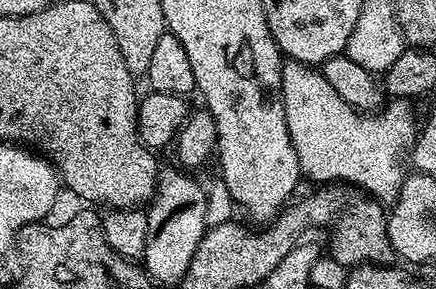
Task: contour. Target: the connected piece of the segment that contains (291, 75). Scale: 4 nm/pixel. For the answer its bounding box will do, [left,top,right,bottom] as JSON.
[281,60,419,208]

